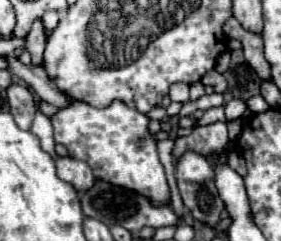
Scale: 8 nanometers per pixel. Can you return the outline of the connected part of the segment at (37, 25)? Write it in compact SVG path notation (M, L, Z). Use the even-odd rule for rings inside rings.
M36 20L30 34L28 34L28 46L26 50L32 54L32 62L40 64L42 62L42 54L44 54L44 46L46 46L46 34L42 30L42 22Z

